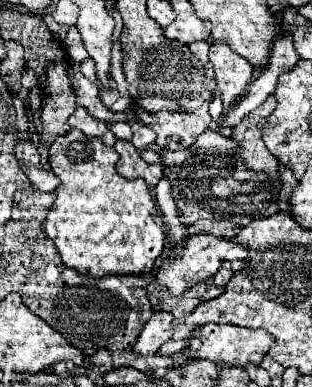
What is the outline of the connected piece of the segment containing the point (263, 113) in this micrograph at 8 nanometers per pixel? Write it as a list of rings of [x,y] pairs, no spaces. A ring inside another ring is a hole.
[[[270,96],[260,108],[256,108],[246,120],[242,120],[236,128],[232,138],[240,144],[240,156],[246,162],[246,168],[254,174],[266,174],[268,178],[278,174],[278,162],[268,152],[268,148],[262,142],[262,132],[258,132],[258,122],[262,124],[266,116],[274,110],[274,96]]]

